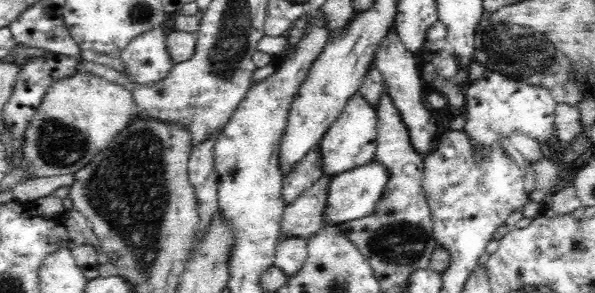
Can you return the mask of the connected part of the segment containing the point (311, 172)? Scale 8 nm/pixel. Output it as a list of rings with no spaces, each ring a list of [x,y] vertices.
[[[312,147],[299,162],[282,182],[281,194],[287,204],[298,199],[305,189],[312,187],[324,175],[322,156],[316,147]]]

